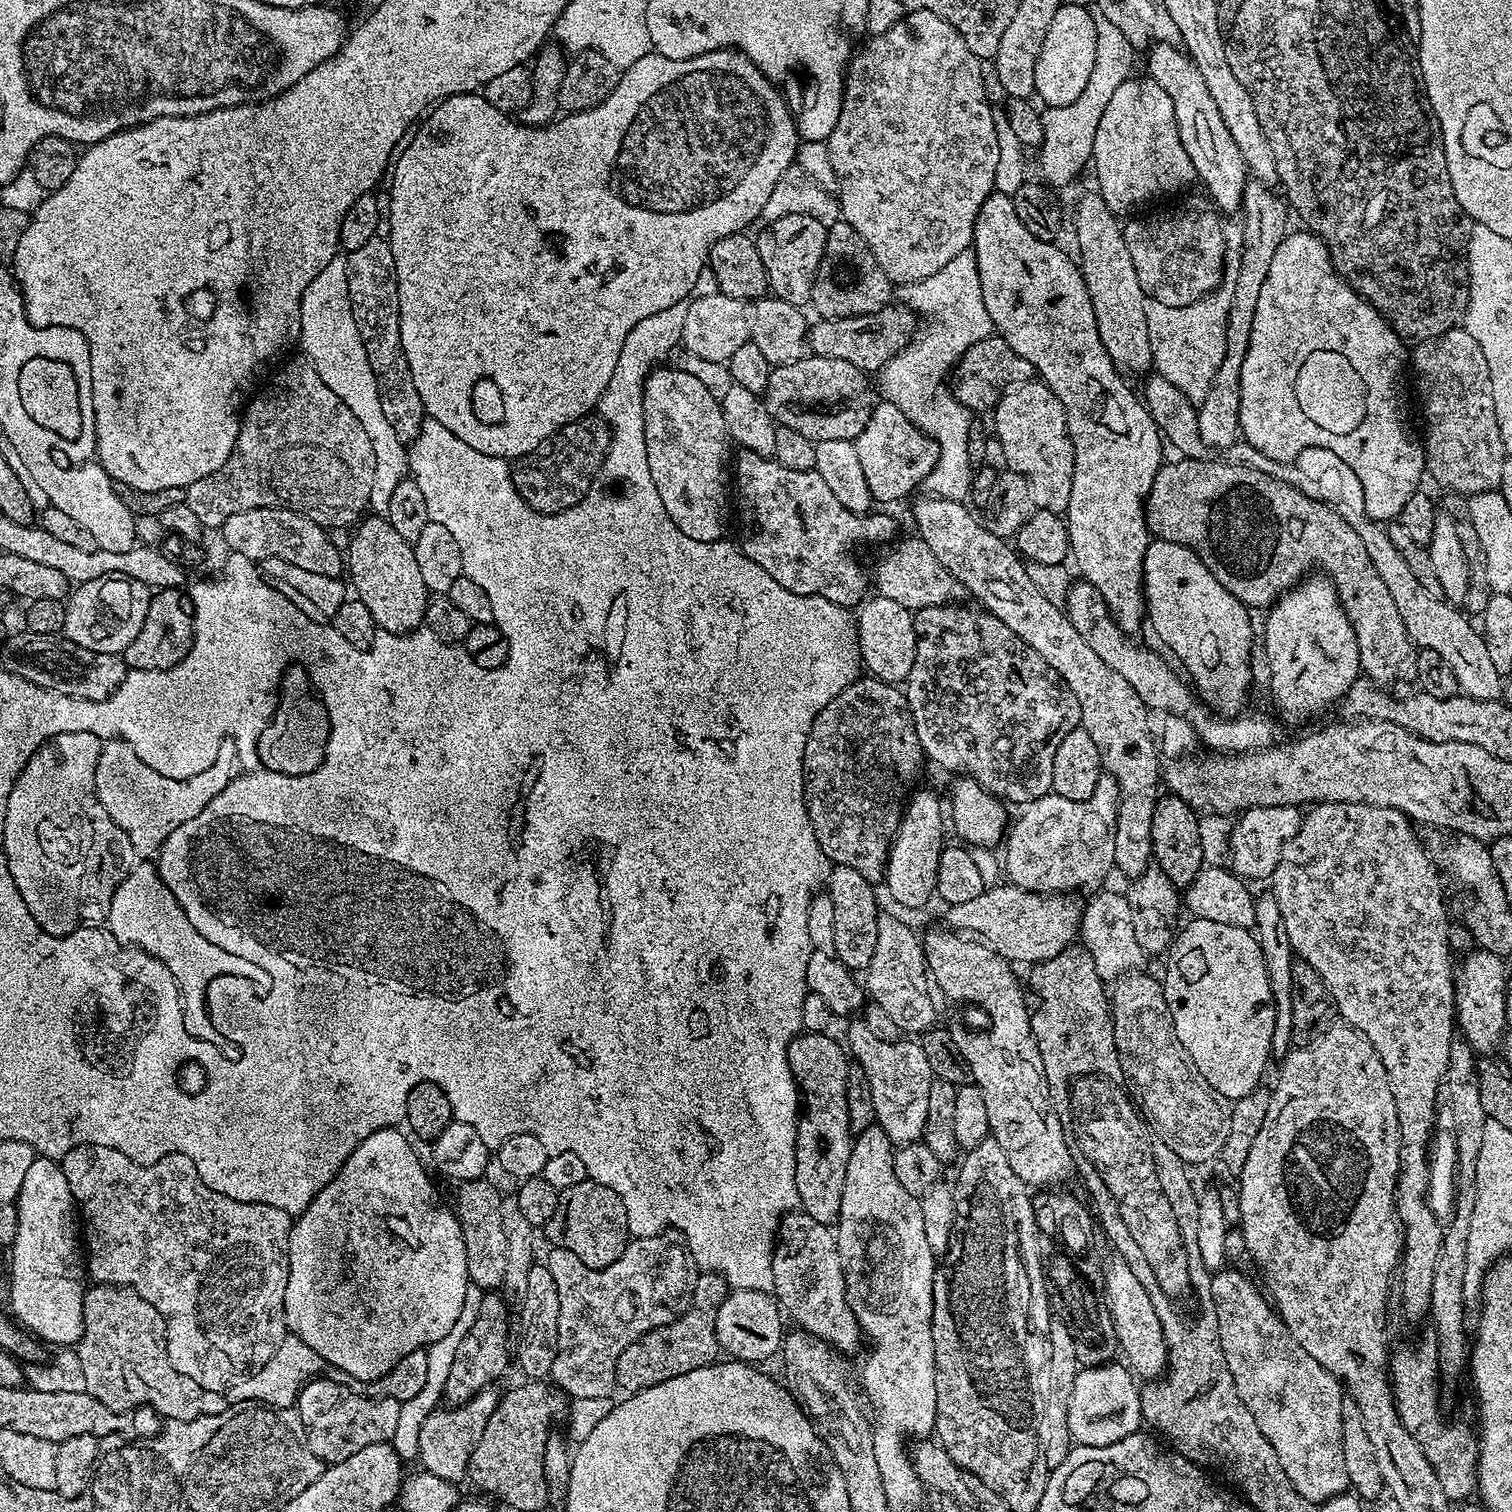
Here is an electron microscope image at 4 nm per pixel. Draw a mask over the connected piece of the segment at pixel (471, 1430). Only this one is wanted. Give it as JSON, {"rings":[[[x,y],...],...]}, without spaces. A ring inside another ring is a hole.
{"rings":[[[496,1386],[484,1388],[465,1404],[441,1406],[430,1414],[430,1418],[426,1418],[426,1422],[422,1422],[414,1448],[420,1455],[419,1467],[423,1471],[453,1482],[463,1481],[467,1477],[474,1446],[478,1446],[478,1438],[482,1438],[482,1430],[486,1430],[486,1422],[490,1422],[490,1414],[494,1414],[500,1401],[502,1392],[498,1389]]]}

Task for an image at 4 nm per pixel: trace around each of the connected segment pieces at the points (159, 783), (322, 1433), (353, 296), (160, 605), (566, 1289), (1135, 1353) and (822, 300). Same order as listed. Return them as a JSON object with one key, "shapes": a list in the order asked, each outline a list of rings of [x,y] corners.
{"shapes":[[[[112,738],[104,744],[96,771],[96,793],[106,814],[110,814],[110,818],[114,818],[114,822],[118,822],[118,826],[130,838],[130,842],[134,842],[137,857],[152,858],[148,856],[154,855],[155,852],[157,855],[163,849],[164,844],[171,840],[172,835],[180,831],[183,824],[193,823],[202,809],[209,807],[217,798],[223,797],[224,793],[228,791],[228,785],[233,783],[232,763],[238,759],[238,756],[232,750],[221,751],[211,766],[202,770],[202,774],[177,778],[158,774],[158,770],[153,768],[149,761],[143,760],[133,745],[132,749],[128,744],[131,743],[124,738]]],[[[324,1378],[309,1380],[294,1405],[304,1427],[305,1444],[325,1465],[346,1462],[346,1458],[358,1454],[358,1450],[366,1446],[387,1444],[397,1439],[401,1401],[389,1396],[373,1398],[371,1395],[352,1396],[347,1400],[344,1396],[324,1392],[327,1388]]],[[[377,238],[366,242],[366,246],[358,246],[358,250],[347,253],[348,258],[348,297],[354,310],[354,322],[358,326],[358,334],[362,334],[362,346],[366,346],[366,354],[370,357],[370,370],[374,370],[374,378],[378,382],[378,398],[382,402],[382,410],[386,414],[386,422],[394,430],[399,440],[411,442],[420,433],[426,419],[422,406],[422,398],[418,398],[418,390],[414,390],[414,378],[410,374],[410,366],[402,350],[400,337],[400,307],[398,306],[398,286],[396,285],[396,267],[394,254],[387,239]]],[[[162,588],[152,592],[150,610],[146,610],[146,622],[138,638],[126,646],[123,658],[129,669],[170,670],[178,666],[190,654],[192,642],[196,639],[196,614],[192,606],[192,597],[180,588]]],[[[661,1234],[633,1239],[622,1258],[605,1268],[591,1268],[570,1254],[570,1250],[549,1247],[546,1263],[558,1286],[558,1354],[550,1380],[565,1397],[577,1400],[612,1396],[617,1391],[616,1367],[622,1350],[641,1340],[650,1330],[672,1323],[688,1309],[701,1269],[697,1268],[687,1247],[679,1239],[670,1237]]],[[[1122,1258],[1115,1259],[1104,1268],[1104,1301],[1108,1303],[1110,1318],[1114,1322],[1114,1334],[1123,1363],[1141,1381],[1158,1380],[1168,1366],[1168,1347],[1158,1310],[1154,1310],[1154,1302],[1150,1302],[1150,1294],[1146,1286],[1138,1282],[1134,1270],[1130,1270],[1130,1266]]],[[[841,218],[828,227],[826,250],[818,266],[818,274],[812,287],[811,307],[816,307],[816,316],[825,320],[850,318],[862,314],[874,314],[885,308],[894,296],[894,285],[878,266],[878,258],[866,246],[862,234]]]]}

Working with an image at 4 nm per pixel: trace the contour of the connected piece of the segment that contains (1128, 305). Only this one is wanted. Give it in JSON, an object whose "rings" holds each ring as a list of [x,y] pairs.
{"rings":[[[1091,191],[1076,204],[1076,244],[1080,247],[1080,272],[1092,299],[1098,334],[1117,369],[1147,373],[1153,362],[1150,334],[1146,330],[1146,297],[1142,286],[1138,286],[1138,274],[1134,274],[1134,262],[1130,262],[1130,250],[1126,250],[1121,221],[1116,221],[1119,220],[1117,213],[1109,210],[1099,191]]]}

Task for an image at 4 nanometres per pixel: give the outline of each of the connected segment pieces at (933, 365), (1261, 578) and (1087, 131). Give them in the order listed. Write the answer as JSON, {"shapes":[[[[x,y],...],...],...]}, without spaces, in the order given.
{"shapes":[[[[955,256],[938,274],[930,274],[930,278],[913,284],[899,285],[898,300],[917,317],[924,316],[924,325],[917,327],[908,343],[884,363],[878,373],[878,392],[887,403],[898,406],[898,410],[940,448],[934,470],[924,479],[923,491],[928,491],[925,493],[932,498],[963,501],[972,485],[974,471],[966,454],[966,438],[973,417],[969,409],[956,401],[949,380],[966,350],[994,332],[992,319],[985,314],[986,306],[980,302],[973,257]]],[[[1176,458],[1173,464],[1161,463],[1154,486],[1144,501],[1149,533],[1157,540],[1174,542],[1195,552],[1206,570],[1210,570],[1210,574],[1214,574],[1214,578],[1218,578],[1218,582],[1222,582],[1222,586],[1226,586],[1226,590],[1230,590],[1230,594],[1234,594],[1234,598],[1242,601],[1249,610],[1271,609],[1284,593],[1311,573],[1308,572],[1311,568],[1321,568],[1324,571],[1321,573],[1327,574],[1336,588],[1340,605],[1354,630],[1354,638],[1358,640],[1361,673],[1377,686],[1392,686],[1388,684],[1394,683],[1403,672],[1415,673],[1418,649],[1406,634],[1398,606],[1394,606],[1390,590],[1386,590],[1386,584],[1378,578],[1370,554],[1366,554],[1366,546],[1362,546],[1354,526],[1350,526],[1350,522],[1346,522],[1346,518],[1342,518],[1331,504],[1323,504],[1302,494],[1285,480],[1278,480],[1245,464],[1233,464],[1227,458],[1208,459]]],[[[1098,7],[1091,9],[1096,27],[1096,45],[1094,46],[1094,71],[1090,73],[1090,82],[1086,82],[1086,90],[1070,102],[1070,106],[1057,108],[1045,107],[1041,111],[1042,142],[1038,149],[1040,155],[1040,176],[1043,183],[1053,189],[1060,190],[1063,184],[1068,184],[1084,167],[1089,167],[1094,150],[1094,134],[1098,134],[1098,121],[1102,118],[1102,110],[1110,103],[1110,98],[1122,82],[1132,75],[1132,55],[1134,49],[1126,34],[1102,14]]]]}

